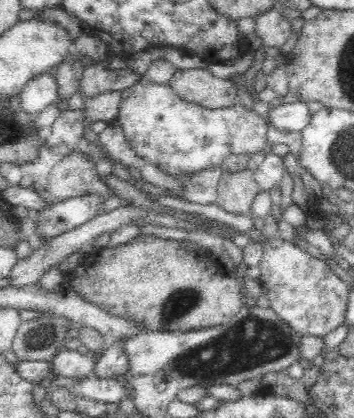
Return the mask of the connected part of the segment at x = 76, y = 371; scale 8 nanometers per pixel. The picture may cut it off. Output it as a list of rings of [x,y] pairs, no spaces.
[[[62,348],[52,358],[51,376],[64,376],[68,378],[79,378],[91,376],[97,355],[80,350]]]

